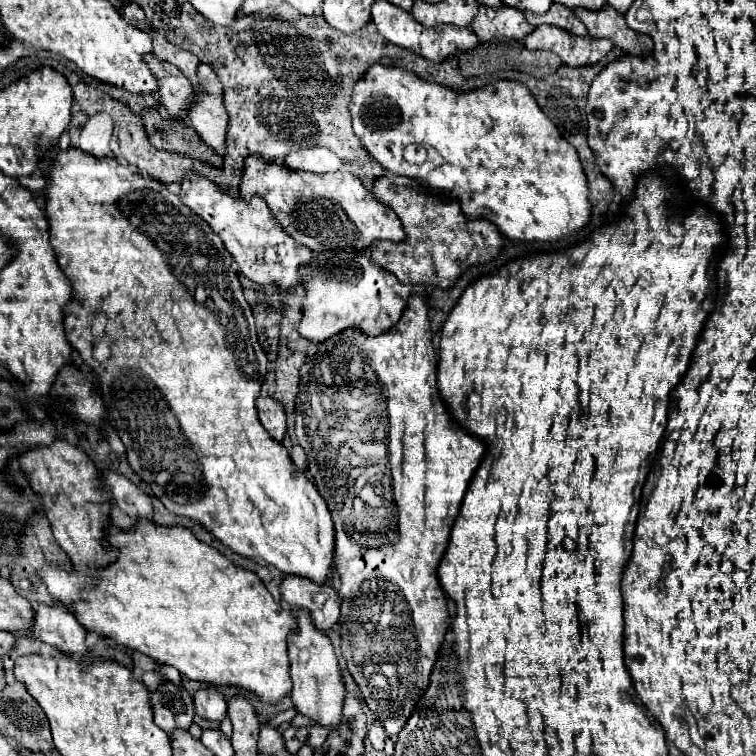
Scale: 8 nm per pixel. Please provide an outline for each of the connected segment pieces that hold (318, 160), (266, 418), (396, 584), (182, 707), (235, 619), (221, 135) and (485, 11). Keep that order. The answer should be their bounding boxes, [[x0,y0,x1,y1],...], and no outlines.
[[283,148,343,174],[255,396,285,440],[295,294,485,738],[151,680,195,734],[37,518,295,702],[187,64,229,158],[471,8,533,42]]

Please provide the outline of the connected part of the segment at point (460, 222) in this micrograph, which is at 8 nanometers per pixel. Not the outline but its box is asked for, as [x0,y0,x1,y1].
[371,174,503,288]

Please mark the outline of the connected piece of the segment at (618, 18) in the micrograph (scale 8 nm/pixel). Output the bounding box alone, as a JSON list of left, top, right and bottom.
[575,6,653,58]

